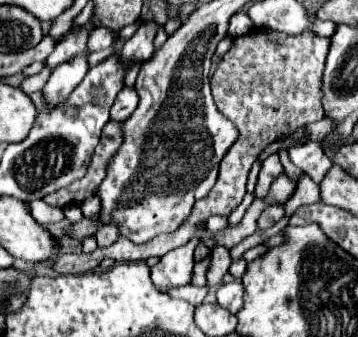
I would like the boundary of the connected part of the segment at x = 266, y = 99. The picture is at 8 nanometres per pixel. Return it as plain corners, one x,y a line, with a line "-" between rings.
252,29
250,33
234,39
232,49
224,55
218,69
214,71
210,85
216,107
236,125
238,139
220,161
216,185
192,209
192,219
184,223
176,235
159,235
142,245
134,245
128,237
120,235
116,243
96,249
90,255
62,255
52,265
56,273
88,273
96,269
106,257
116,261
144,261
148,257
162,257
168,251
186,245
200,221
206,221
210,215
228,215
228,211
232,211
242,201
250,167
266,149
266,145
284,133
294,133
294,129
300,125
314,123
324,117
322,75
328,47
330,39
320,37
314,31
302,31
302,35
284,35
276,29

